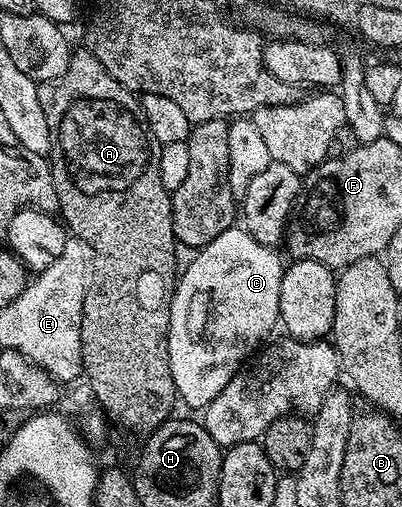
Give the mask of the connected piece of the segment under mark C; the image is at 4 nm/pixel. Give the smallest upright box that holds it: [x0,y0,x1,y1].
[169,226,283,409]

